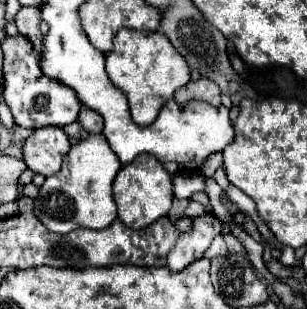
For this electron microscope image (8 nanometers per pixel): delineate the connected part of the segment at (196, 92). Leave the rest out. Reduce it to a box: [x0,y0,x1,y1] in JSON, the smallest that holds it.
[175,79,221,105]

